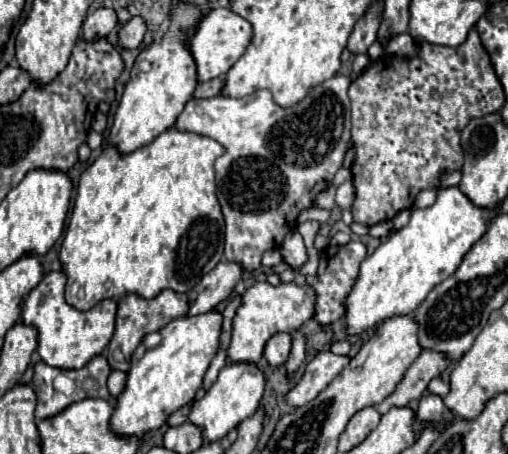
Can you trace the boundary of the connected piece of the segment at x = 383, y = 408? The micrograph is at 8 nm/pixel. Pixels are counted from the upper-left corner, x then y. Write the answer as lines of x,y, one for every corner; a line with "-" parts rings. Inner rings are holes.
422,351
418,355
418,359
406,369
404,377
394,387
394,391
382,403
376,405
378,413
384,415
386,411
390,411
390,407
406,407
412,399
422,397
422,393
426,391
432,377
438,377
446,367
448,367
448,363
444,361
442,355

